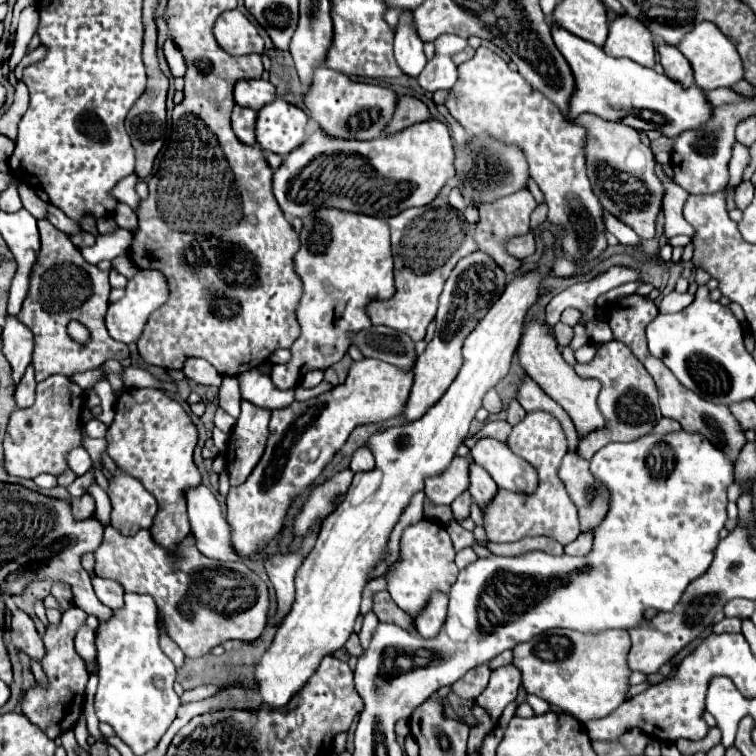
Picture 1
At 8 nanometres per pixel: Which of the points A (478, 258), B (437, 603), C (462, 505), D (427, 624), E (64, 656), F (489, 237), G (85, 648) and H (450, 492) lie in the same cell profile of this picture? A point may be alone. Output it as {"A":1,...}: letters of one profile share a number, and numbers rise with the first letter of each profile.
{"A":1,"B":2,"C":3,"D":2,"E":4,"F":5,"G":6,"H":7}

